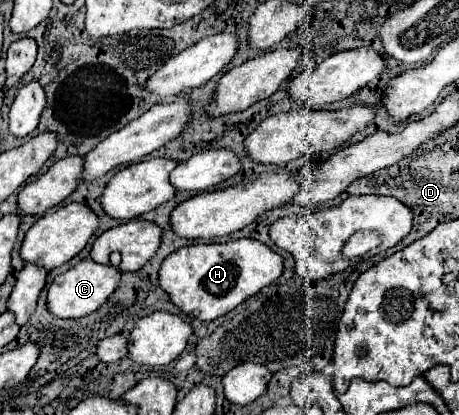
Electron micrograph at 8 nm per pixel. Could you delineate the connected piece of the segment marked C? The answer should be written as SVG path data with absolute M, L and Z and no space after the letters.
M112 254L108 266L100 266L90 258L86 258L78 262L74 268L70 268L68 272L56 276L48 288L48 298L46 298L48 312L56 318L82 318L98 310L118 286L118 280L122 276L118 264L120 264L120 254Z

